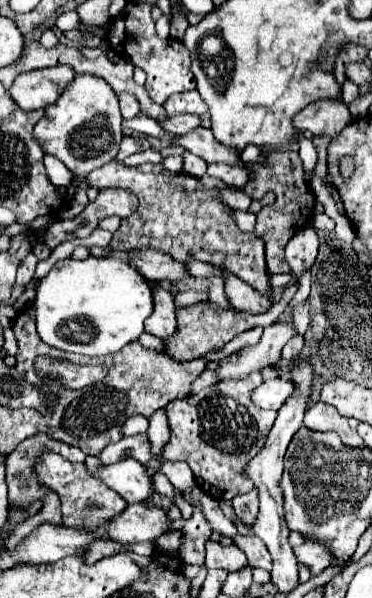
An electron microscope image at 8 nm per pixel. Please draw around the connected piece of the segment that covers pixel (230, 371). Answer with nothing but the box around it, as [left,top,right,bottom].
[216,321,296,379]

